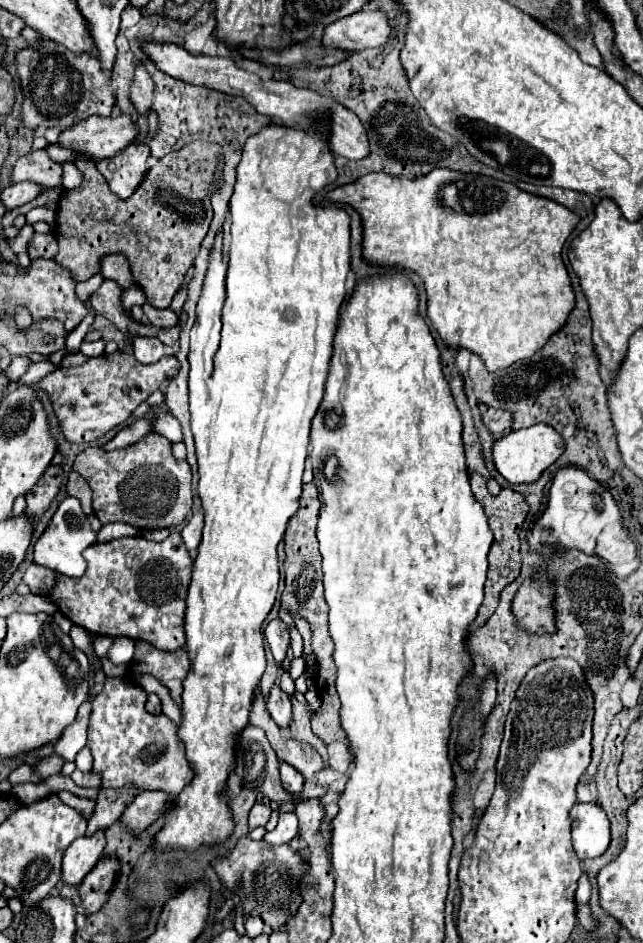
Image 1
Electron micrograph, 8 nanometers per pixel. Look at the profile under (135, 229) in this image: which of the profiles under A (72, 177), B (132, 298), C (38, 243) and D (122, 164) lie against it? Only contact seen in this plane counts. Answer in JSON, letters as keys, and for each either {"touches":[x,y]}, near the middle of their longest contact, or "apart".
{"A":{"touches":[80,182]},"B":{"touches":[143,292]},"C":{"touches":[57,245]},"D":{"touches":[112,190]}}

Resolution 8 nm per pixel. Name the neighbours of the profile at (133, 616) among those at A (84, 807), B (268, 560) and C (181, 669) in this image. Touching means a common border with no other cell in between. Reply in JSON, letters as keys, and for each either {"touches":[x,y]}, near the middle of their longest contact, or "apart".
{"A":"apart","B":{"touches":[186,602]},"C":{"touches":[158,648]}}

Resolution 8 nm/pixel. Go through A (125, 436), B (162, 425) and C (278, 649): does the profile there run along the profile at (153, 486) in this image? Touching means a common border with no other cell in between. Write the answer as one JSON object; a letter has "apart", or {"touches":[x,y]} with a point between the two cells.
{"A":{"touches":[127,445]},"B":{"touches":[163,436]},"C":"apart"}

